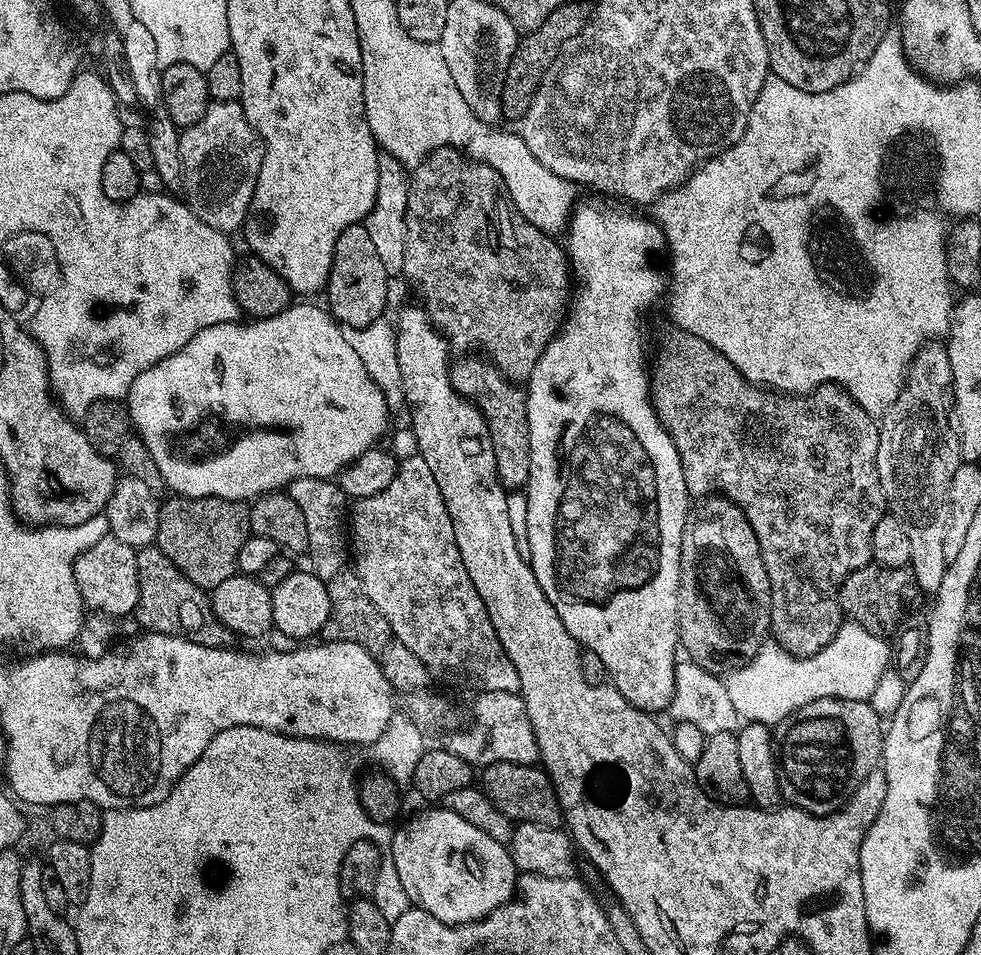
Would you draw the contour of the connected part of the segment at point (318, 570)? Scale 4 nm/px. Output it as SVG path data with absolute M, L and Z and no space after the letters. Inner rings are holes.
M298 478L290 482L286 489L290 498L298 502L302 510L302 518L306 518L306 534L308 535L307 559L312 559L311 571L316 573L316 577L322 581L330 581L345 571L347 561L350 556L346 547L346 525L350 520L350 500L345 496L339 483L335 479L329 478Z

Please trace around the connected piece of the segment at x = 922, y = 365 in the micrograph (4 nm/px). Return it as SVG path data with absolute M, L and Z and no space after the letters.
M929 342L920 349L912 365L908 367L908 377L904 380L904 388L898 398L888 407L880 425L880 441L878 442L878 474L882 482L882 494L887 511L899 520L903 520L910 538L909 569L923 593L934 594L942 584L947 572L948 559L942 554L942 545L946 542L948 523L950 522L950 482L954 478L954 470L962 462L960 439L956 437L956 429L952 417L952 371L947 347L940 342Z

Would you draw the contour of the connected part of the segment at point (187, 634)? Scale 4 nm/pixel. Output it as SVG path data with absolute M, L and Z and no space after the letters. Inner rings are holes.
M149 546L139 549L136 553L136 565L138 566L138 602L134 620L141 624L144 632L186 638L190 642L198 642L202 646L211 648L227 648L233 643L231 630L222 626L222 622L218 622L214 614L209 593L194 582L190 582L190 578L186 578L186 574L182 574L182 570L178 570L178 566L174 566L174 562L170 562L170 558L166 558L166 554L162 554L159 548Z

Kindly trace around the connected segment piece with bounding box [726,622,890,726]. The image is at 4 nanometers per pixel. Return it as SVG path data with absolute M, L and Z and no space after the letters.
M844 622L829 644L813 656L791 656L776 642L764 643L746 667L727 673L726 685L741 721L775 726L802 706L822 698L871 701L874 686L889 668L889 641L862 630L862 626Z

